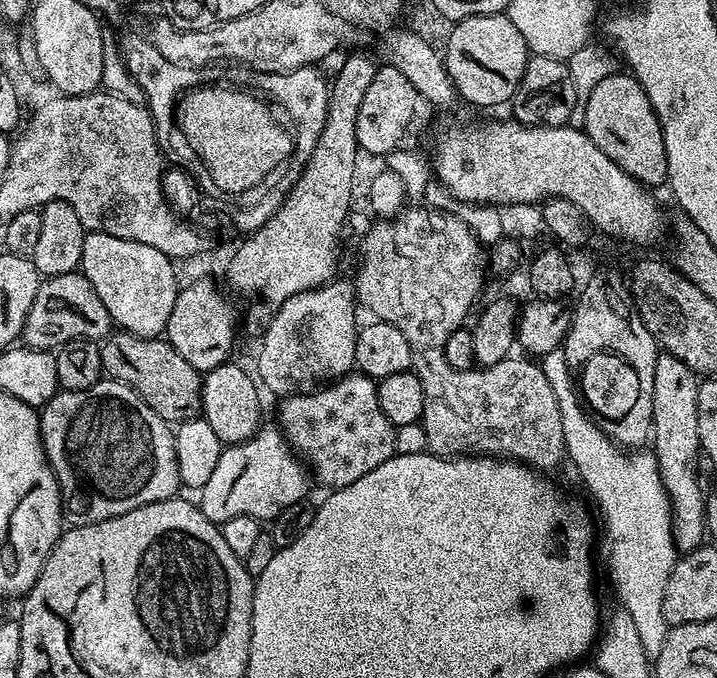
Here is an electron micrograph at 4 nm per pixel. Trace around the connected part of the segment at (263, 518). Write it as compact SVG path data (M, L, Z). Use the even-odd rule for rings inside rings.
M264 426L246 442L229 444L221 451L218 466L214 466L214 474L210 474L210 482L206 482L206 486L199 489L198 506L202 514L206 514L206 518L210 518L219 525L225 524L230 518L239 516L249 516L261 522L271 522L282 510L286 510L286 506L294 506L309 495L307 493L308 480L310 484L310 476L301 457L292 451L292 446L288 443L284 433L279 427Z

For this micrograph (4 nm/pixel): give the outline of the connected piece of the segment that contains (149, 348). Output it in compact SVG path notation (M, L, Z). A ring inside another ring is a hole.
M116 330L99 345L99 350L104 372L120 384L129 384L154 414L169 422L194 420L201 415L201 373L190 366L167 339L135 336L133 332Z

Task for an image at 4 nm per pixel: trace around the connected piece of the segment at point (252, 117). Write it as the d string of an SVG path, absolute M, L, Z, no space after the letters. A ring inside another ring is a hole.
M208 82L192 88L181 98L180 120L184 120L184 132L188 132L188 136L192 136L192 144L204 152L204 160L212 164L212 176L216 176L224 188L248 188L248 184L256 184L256 180L260 180L260 176L264 176L264 172L268 172L268 168L272 168L272 164L276 164L276 160L288 152L288 136L284 136L284 132L280 132L280 124L268 116L271 106L267 104L264 110L252 110L256 95L255 91L249 90L242 102L242 86L231 88L228 84Z

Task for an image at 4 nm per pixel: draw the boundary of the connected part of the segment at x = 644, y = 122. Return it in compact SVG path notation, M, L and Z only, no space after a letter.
M617 70L612 76L602 77L598 86L591 90L585 102L586 122L583 131L588 137L626 174L630 174L641 184L653 186L663 185L668 178L666 162L666 142L664 131L660 125L658 114L654 114L654 106L650 98L646 98L646 90L635 76Z

